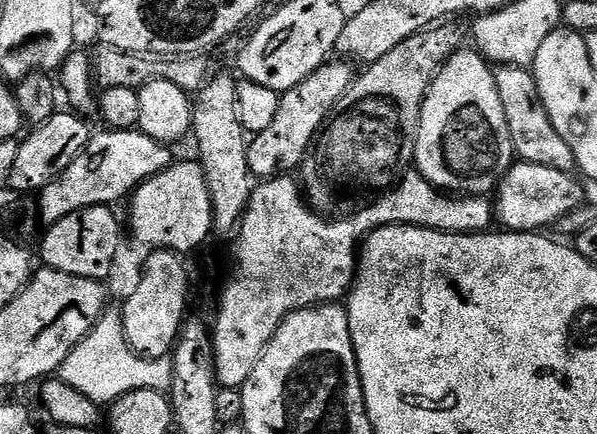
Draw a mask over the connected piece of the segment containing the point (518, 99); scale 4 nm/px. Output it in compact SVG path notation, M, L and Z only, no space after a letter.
M498 65L495 70L499 100L503 100L503 112L507 116L507 128L511 128L514 155L522 162L539 164L543 168L555 168L564 174L577 170L577 161L563 136L555 132L551 116L541 106L537 81L532 69L524 66Z

